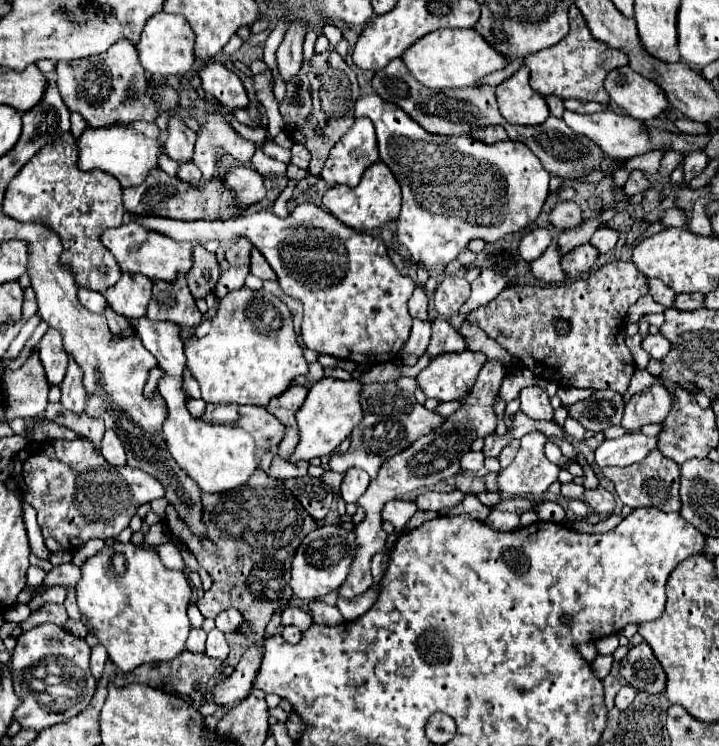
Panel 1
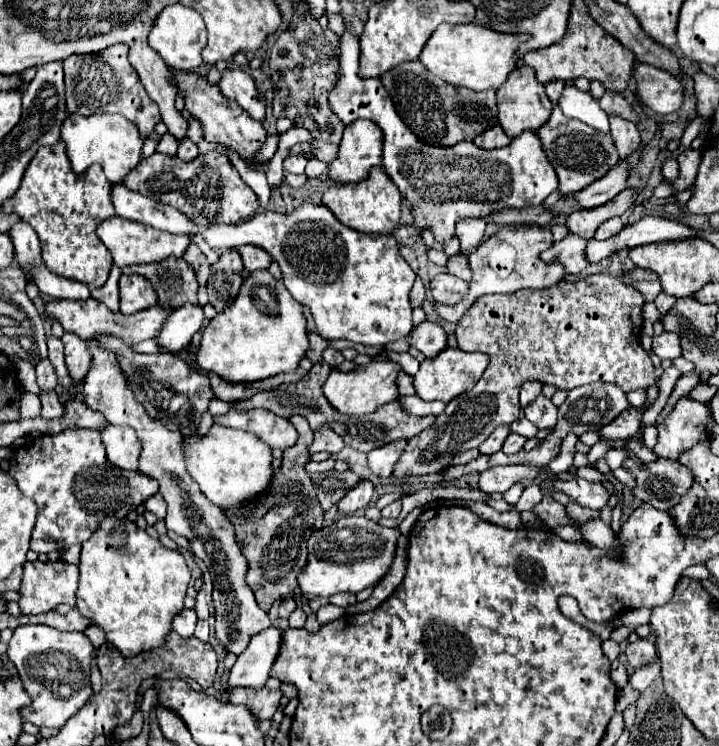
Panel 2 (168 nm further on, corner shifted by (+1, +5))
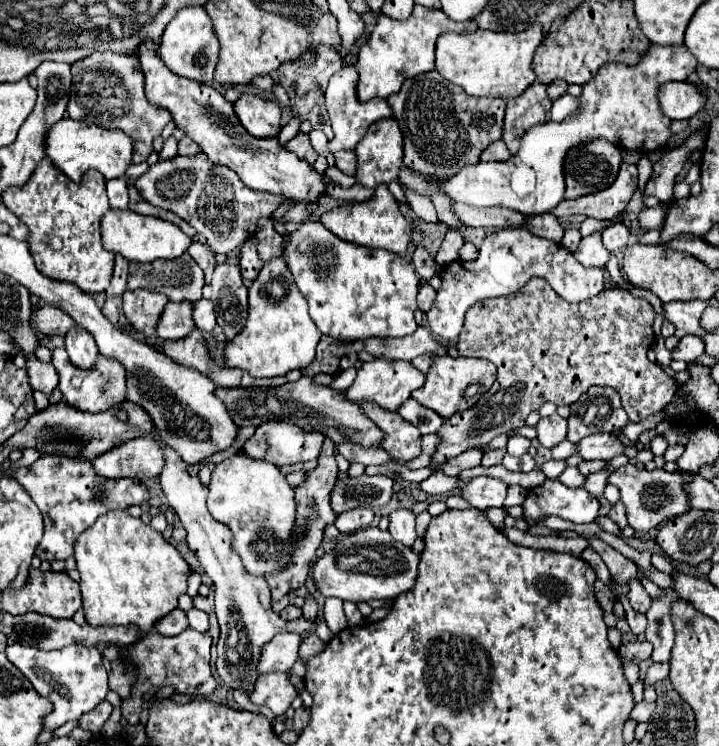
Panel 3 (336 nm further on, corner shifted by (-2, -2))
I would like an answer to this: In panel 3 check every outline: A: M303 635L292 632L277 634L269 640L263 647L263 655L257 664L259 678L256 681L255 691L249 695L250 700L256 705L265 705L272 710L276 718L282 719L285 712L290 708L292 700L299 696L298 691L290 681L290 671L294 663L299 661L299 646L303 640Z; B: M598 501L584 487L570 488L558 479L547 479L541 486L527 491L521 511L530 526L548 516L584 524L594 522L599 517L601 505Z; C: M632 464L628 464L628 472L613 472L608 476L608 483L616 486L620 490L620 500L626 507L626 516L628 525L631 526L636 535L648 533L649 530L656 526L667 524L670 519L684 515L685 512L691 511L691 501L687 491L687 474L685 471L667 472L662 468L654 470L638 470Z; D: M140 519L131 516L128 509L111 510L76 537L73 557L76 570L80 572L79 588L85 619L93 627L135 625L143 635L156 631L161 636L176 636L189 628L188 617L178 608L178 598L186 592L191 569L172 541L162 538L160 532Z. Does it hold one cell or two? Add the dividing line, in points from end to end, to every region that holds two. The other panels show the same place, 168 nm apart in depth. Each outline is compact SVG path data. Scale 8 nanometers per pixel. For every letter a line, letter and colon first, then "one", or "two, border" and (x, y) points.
A: two, border (287, 672), (274, 670), (259, 675)
B: one
C: one
D: two, border (177, 607), (174, 607), (166, 615), (158, 619), (152, 625), (153, 630)

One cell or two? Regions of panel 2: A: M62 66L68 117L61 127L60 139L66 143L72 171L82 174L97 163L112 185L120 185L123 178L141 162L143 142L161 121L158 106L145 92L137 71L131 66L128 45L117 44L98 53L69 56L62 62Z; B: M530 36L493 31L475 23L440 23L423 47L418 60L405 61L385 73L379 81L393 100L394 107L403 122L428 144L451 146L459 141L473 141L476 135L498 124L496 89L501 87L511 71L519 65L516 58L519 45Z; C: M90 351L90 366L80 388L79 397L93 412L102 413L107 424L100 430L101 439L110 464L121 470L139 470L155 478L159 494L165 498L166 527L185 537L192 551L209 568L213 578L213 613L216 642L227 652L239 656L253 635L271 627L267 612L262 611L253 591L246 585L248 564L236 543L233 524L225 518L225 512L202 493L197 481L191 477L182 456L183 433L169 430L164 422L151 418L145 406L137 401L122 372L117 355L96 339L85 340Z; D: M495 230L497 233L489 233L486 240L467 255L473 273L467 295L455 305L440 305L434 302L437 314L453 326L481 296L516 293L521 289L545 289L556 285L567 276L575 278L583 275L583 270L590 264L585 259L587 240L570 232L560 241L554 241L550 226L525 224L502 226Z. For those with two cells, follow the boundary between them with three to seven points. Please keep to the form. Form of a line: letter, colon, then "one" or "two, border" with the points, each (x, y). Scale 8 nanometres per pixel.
A: two, border (68, 114), (74, 113), (86, 116), (101, 112), (117, 113), (130, 120), (144, 139)
B: two, border (418, 59), (431, 73), (451, 84), (475, 90), (491, 86), (495, 90)
C: two, border (108, 424), (128, 425), (135, 431), (140, 446), (140, 453), (137, 459), (138, 469)
D: two, border (554, 241), (539, 255), (539, 258), (546, 263), (559, 264), (567, 275)

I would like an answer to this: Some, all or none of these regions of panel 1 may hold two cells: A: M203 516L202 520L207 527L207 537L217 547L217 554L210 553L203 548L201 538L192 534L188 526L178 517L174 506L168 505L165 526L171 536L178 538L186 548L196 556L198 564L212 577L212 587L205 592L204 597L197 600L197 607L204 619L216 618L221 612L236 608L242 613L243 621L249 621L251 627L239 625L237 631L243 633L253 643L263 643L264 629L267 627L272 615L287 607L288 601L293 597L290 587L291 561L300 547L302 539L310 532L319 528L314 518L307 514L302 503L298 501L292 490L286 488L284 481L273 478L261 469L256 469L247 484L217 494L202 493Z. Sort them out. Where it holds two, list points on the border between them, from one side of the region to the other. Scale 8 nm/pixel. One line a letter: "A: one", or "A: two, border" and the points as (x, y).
A: one

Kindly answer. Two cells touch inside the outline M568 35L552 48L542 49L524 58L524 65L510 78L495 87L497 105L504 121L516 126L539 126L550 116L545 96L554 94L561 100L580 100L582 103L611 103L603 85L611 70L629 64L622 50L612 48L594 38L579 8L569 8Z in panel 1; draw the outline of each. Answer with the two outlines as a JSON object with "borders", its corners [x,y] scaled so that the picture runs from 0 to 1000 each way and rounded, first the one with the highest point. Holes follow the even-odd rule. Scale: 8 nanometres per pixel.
{"borders":[[[[796,5],[791,11],[790,47],[768,64],[754,66],[729,78],[729,87],[737,95],[737,117],[748,126],[771,126],[780,134],[807,134],[809,138],[850,138],[847,126],[839,114],[840,106],[850,94],[875,86],[875,78],[865,67],[851,64],[826,51],[805,11]]],[[[727,87],[688,117],[691,141],[701,162],[718,169],[750,169],[765,155],[758,129],[737,117],[737,95]]]]}

